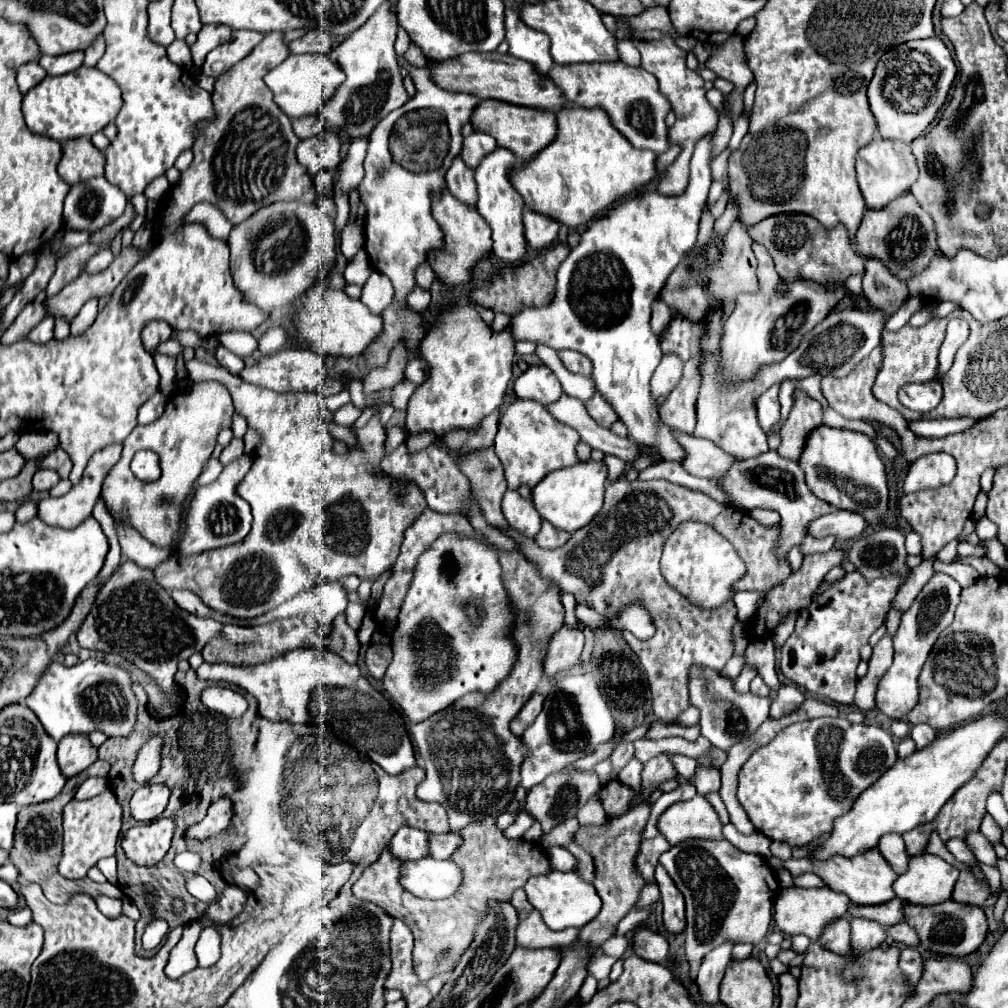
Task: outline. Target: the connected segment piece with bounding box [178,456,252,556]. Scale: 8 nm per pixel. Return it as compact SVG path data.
M242 456L240 460L224 466L224 470L216 482L196 488L190 510L186 514L186 534L178 546L180 552L184 552L186 556L202 554L202 552L208 552L214 548L238 544L240 540L246 538L246 534L250 532L250 524L252 524L250 504L244 498L240 498L238 492L234 492L234 488L244 480L250 466L252 466L252 458Z

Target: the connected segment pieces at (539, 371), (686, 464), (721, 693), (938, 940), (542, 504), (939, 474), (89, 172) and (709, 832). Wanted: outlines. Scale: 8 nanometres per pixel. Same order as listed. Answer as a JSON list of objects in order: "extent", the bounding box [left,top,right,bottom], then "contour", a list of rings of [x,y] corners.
[{"extent":[514,364,562,404],"contour":[[[536,364],[536,366],[530,366],[516,380],[514,392],[518,398],[536,400],[540,404],[550,404],[552,400],[558,400],[562,396],[562,386],[548,366]]]},{"extent":[672,430,734,478],"contour":[[[672,430],[672,434],[684,450],[684,458],[680,460],[680,464],[688,474],[700,478],[718,478],[730,468],[734,458],[714,442],[676,430]]]},{"extent":[690,672,770,750],"contour":[[[700,672],[700,676],[692,676],[690,684],[690,700],[692,706],[700,710],[700,730],[702,736],[708,738],[716,748],[728,750],[734,744],[750,738],[758,726],[768,718],[770,712],[770,700],[760,698],[754,694],[736,694],[732,688],[732,682],[726,678],[720,678],[718,672]]]},{"extent":[902,898,988,956],"contour":[[[948,898],[948,900],[944,900],[940,904],[932,904],[932,906],[904,902],[902,912],[904,912],[904,920],[908,922],[908,926],[918,932],[920,948],[926,952],[932,952],[932,954],[966,956],[966,954],[974,952],[986,938],[988,922],[986,922],[986,914],[980,906],[958,904],[956,900]]]},{"extent":[532,462,606,532],"contour":[[[580,462],[568,468],[560,468],[544,476],[536,488],[532,488],[532,504],[538,514],[548,520],[554,528],[576,532],[584,524],[600,512],[600,504],[604,502],[604,486],[606,486],[606,464],[604,462]]]},{"extent":[904,454,956,494],"contour":[[[948,454],[924,456],[908,466],[906,478],[904,478],[904,492],[912,494],[926,488],[944,486],[952,480],[954,472],[956,472],[956,464],[952,456]]]},{"extent":[58,138,104,184],"contour":[[[74,138],[62,144],[62,158],[58,162],[58,174],[68,182],[76,184],[92,176],[104,174],[104,156],[94,148],[88,138]]]},{"extent":[658,794,722,846],"contour":[[[696,794],[692,800],[676,802],[658,816],[658,832],[676,846],[690,838],[722,840],[722,824],[710,802]]]}]

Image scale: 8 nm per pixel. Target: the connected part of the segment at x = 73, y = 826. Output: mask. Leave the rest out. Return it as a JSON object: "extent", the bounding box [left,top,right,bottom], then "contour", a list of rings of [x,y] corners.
{"extent":[58,790,122,878],"contour":[[[104,790],[102,794],[90,800],[70,800],[64,806],[64,850],[62,860],[58,864],[58,872],[64,878],[84,878],[98,860],[106,856],[114,856],[118,832],[122,826],[122,810],[114,798],[112,790]]]}

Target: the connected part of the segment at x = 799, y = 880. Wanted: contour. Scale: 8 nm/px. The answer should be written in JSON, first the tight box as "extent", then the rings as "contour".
{"extent":[793,872,824,888],"contour":[[[804,872],[804,874],[798,874],[793,879],[796,886],[806,886],[806,888],[814,888],[814,886],[824,886],[824,882],[816,876],[816,874],[810,874],[810,872]]]}

